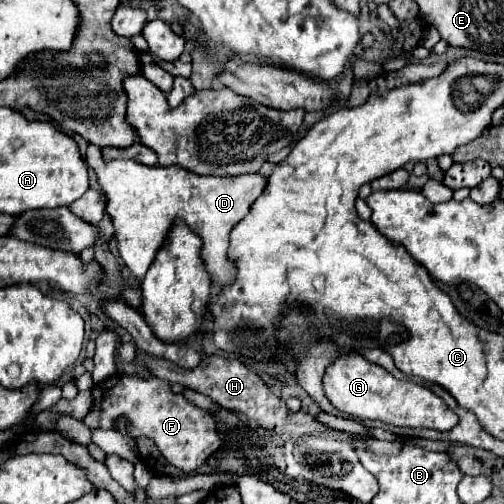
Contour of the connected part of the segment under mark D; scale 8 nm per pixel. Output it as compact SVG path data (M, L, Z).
M90 144L86 162L94 168L98 182L108 200L108 214L112 216L118 240L118 252L134 278L142 280L154 262L158 250L164 246L172 224L182 220L202 240L202 262L212 278L212 284L220 288L230 286L236 278L236 262L228 256L230 230L240 222L254 200L266 188L264 174L248 174L236 178L214 178L190 174L182 166L144 166L132 160L114 160L104 164L100 148Z

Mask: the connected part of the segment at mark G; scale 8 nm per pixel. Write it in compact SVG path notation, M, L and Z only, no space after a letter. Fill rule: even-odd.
M358 354L342 356L326 368L324 390L328 400L340 412L362 420L378 420L388 426L434 428L434 430L450 430L458 422L458 416L434 392L430 392L422 384L398 380L390 376L382 366L370 364Z

